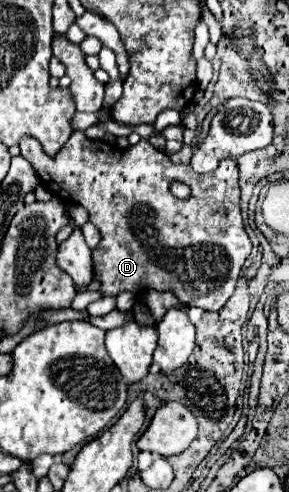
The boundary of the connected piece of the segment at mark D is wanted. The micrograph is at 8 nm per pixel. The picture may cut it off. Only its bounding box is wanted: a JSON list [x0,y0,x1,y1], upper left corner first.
[20,131,252,311]

